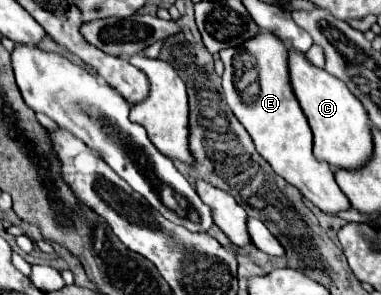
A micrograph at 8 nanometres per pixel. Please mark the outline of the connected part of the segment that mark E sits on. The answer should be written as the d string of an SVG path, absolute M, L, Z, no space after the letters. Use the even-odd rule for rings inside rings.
M259 29L259 33L245 41L243 45L219 51L221 61L225 63L223 95L229 109L249 131L259 155L265 157L273 171L285 177L287 183L295 185L323 213L337 215L341 211L351 209L351 203L339 189L333 169L323 161L317 161L311 153L313 147L311 127L291 89L287 65L289 49L291 49L289 41L275 37L275 33L267 29ZM235 77L243 77L241 83L237 83Z

